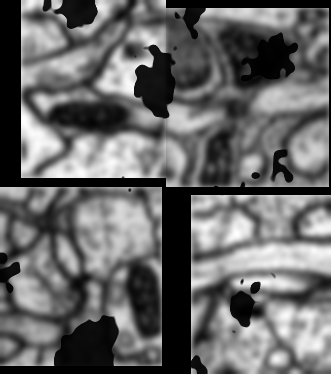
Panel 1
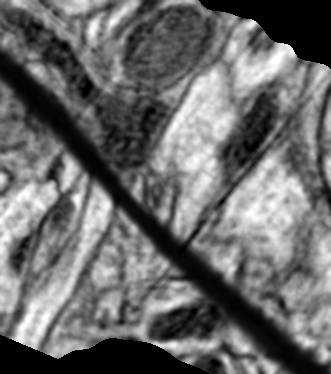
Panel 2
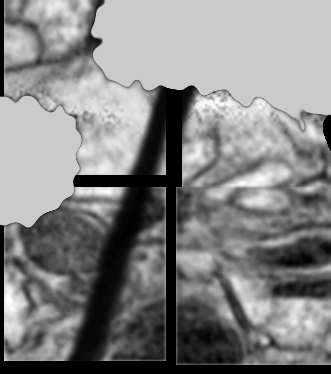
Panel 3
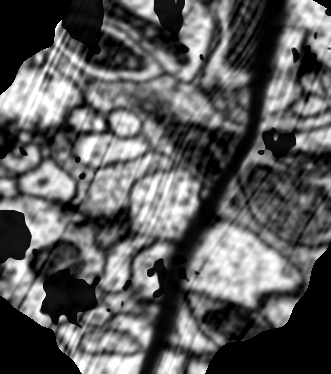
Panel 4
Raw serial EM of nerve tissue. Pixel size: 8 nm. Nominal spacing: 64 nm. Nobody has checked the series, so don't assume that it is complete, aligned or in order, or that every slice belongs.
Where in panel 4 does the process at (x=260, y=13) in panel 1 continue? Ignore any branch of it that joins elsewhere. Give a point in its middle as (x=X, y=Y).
(x=221, y=259)

